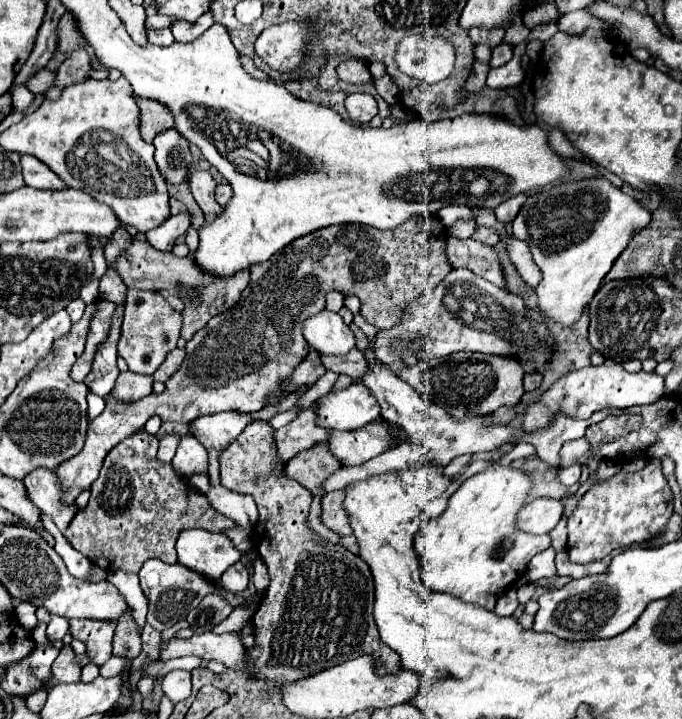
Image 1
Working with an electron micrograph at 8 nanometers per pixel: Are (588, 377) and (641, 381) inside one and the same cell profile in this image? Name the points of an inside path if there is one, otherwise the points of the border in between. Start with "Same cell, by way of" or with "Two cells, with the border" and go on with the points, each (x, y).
Same cell, by way of (589, 376), (617, 397)

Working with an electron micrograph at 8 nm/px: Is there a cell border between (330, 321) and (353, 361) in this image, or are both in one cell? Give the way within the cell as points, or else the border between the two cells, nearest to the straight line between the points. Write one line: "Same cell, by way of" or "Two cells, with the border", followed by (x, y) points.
Two cells, with the border (321, 355), (345, 356), (346, 354), (348, 354), (348, 352), (351, 352), (354, 348), (357, 347)

